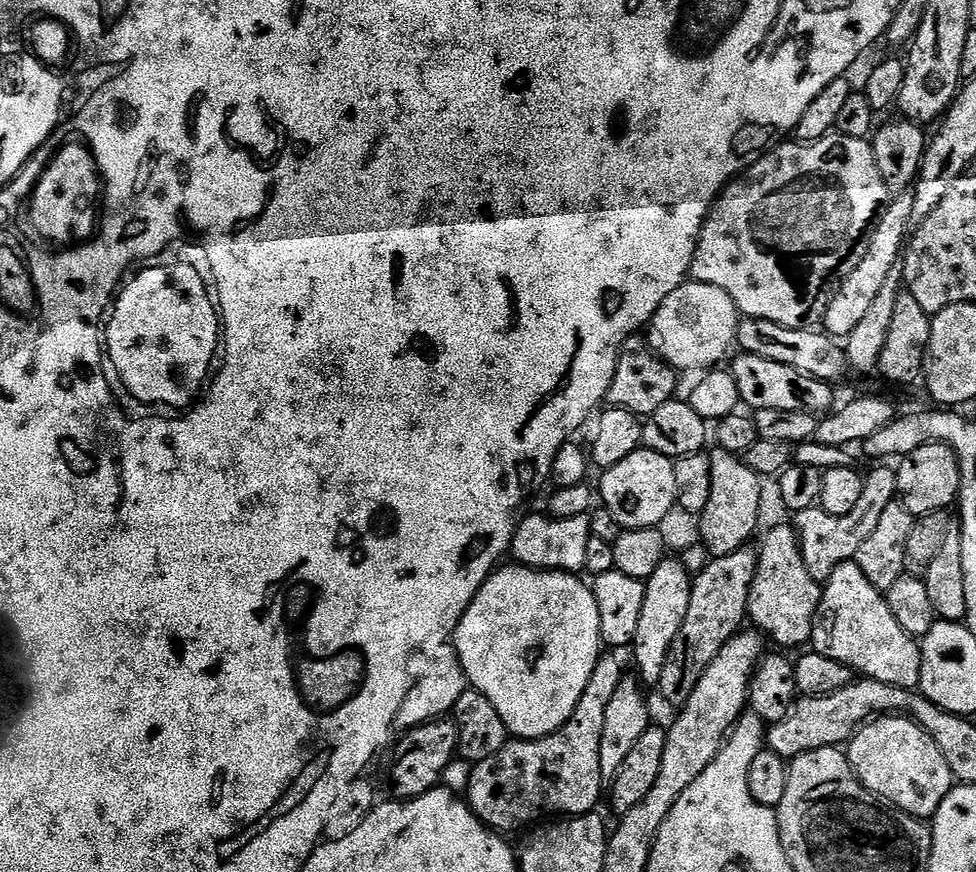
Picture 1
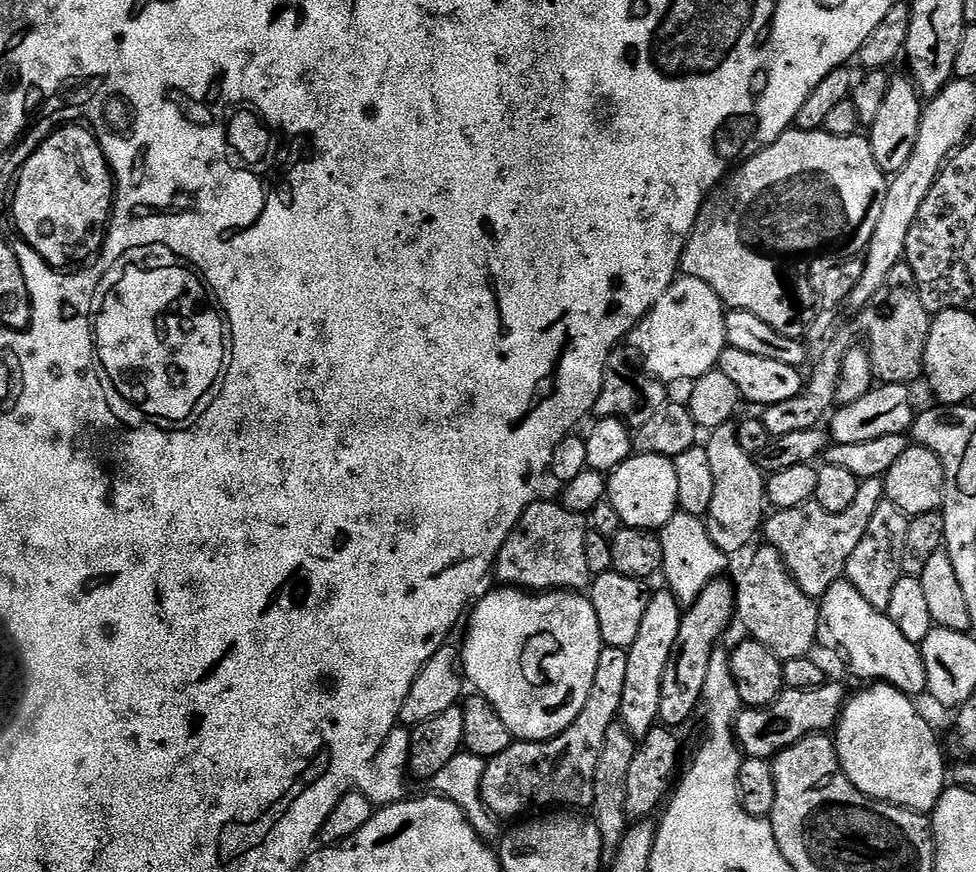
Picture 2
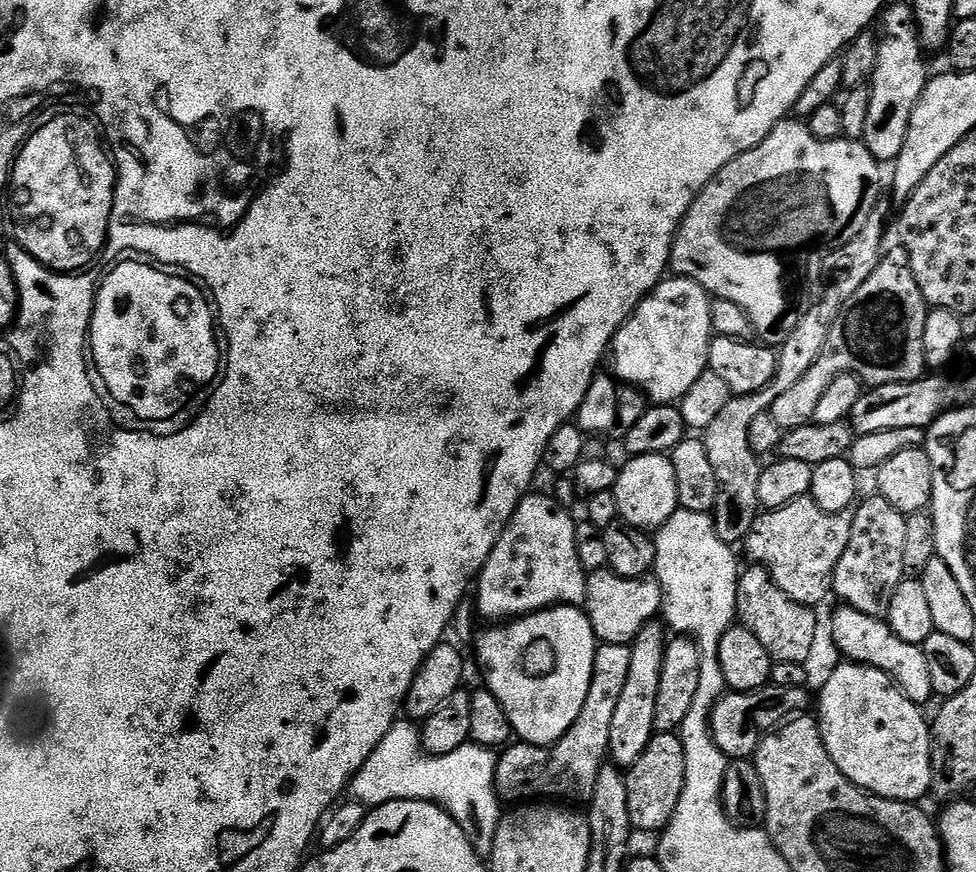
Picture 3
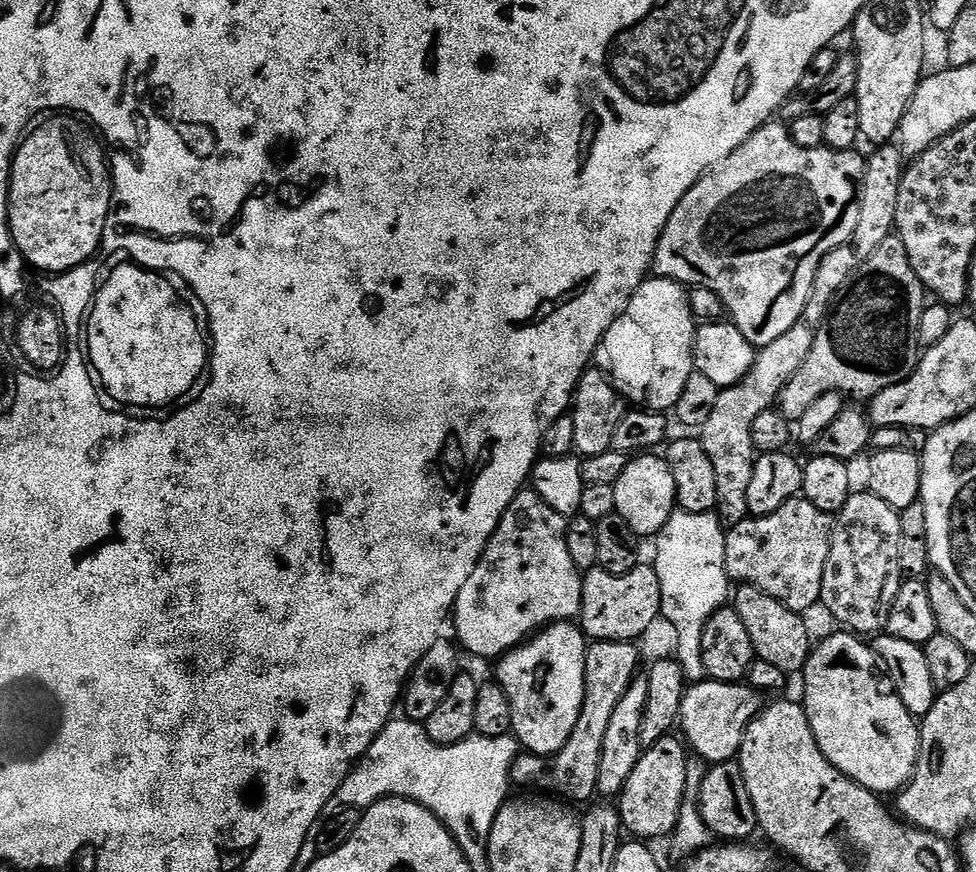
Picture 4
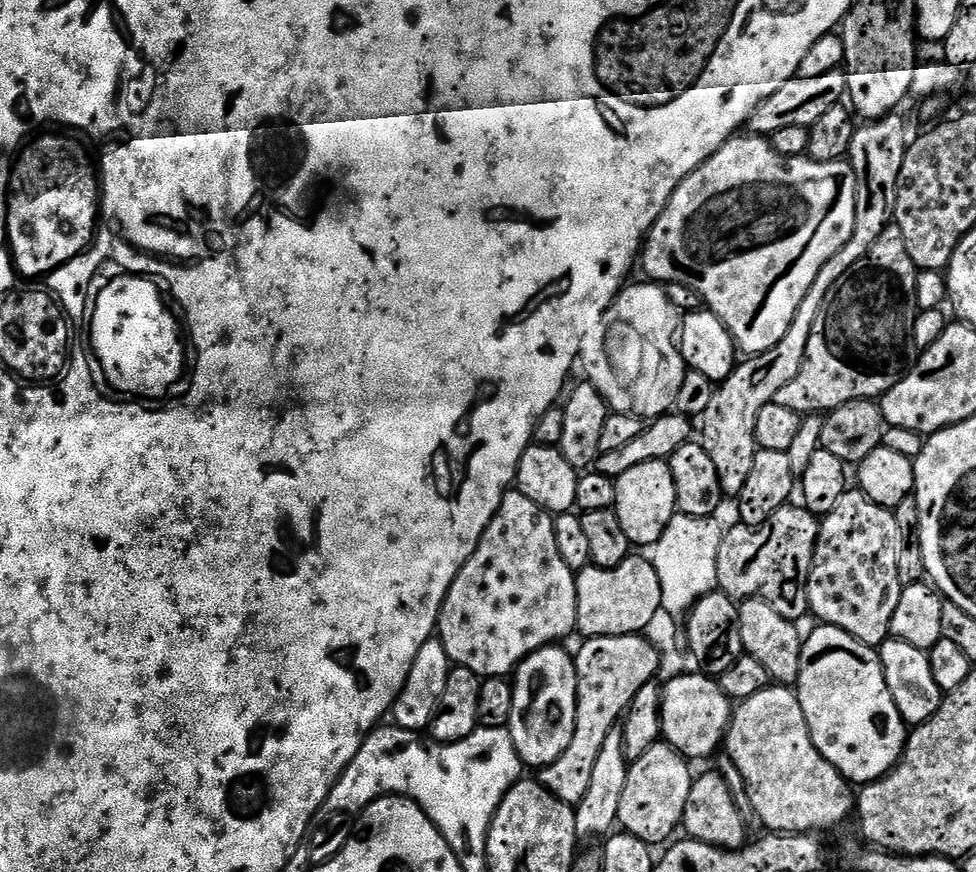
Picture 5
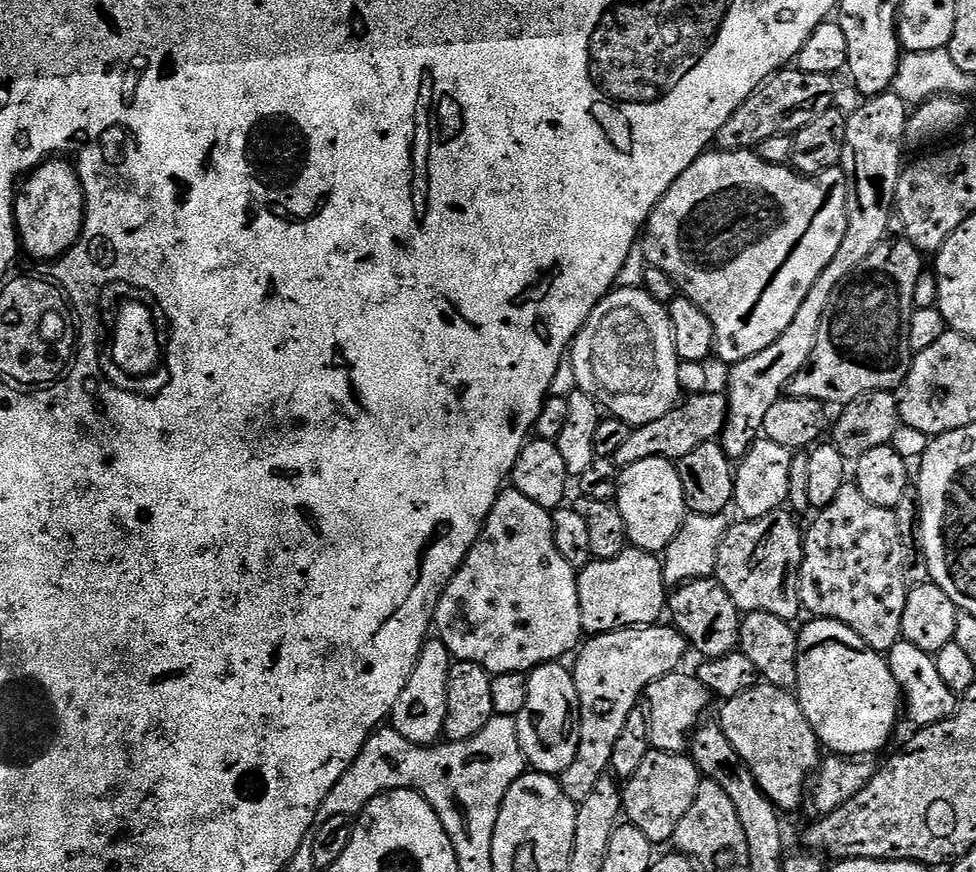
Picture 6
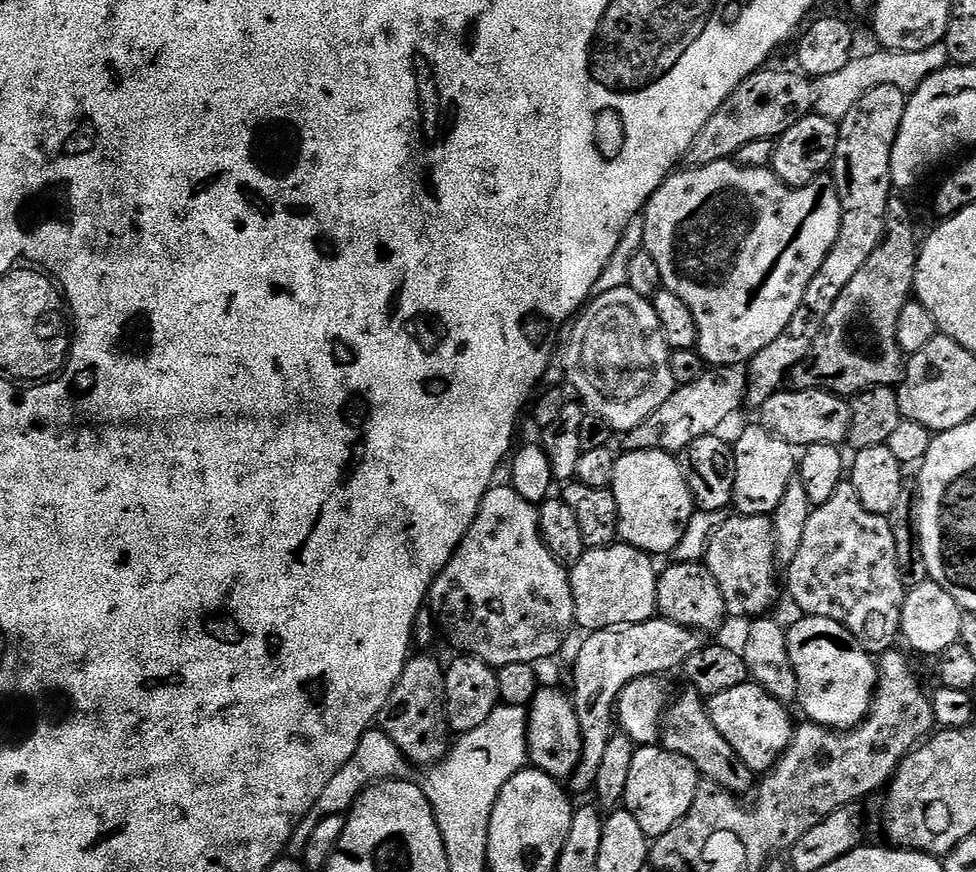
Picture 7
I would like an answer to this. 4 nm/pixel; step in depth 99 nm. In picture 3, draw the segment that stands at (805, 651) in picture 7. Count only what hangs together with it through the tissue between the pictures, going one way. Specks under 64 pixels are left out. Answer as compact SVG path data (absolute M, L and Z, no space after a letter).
M840 662L828 676L820 692L820 733L822 742L834 758L834 766L851 784L887 800L920 802L932 791L932 730L929 721L924 721L921 705L905 696L886 673L869 664Z

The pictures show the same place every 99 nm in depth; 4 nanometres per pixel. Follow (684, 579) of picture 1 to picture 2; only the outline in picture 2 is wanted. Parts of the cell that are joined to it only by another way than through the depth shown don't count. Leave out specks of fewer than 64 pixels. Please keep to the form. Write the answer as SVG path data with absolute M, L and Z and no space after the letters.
M653 591L646 614L642 614L642 630L638 630L638 638L634 638L632 647L627 649L626 687L622 690L618 720L637 742L657 727L662 706L662 674L666 674L666 662L670 662L670 650L674 650L678 638L681 615L682 605L672 591Z

